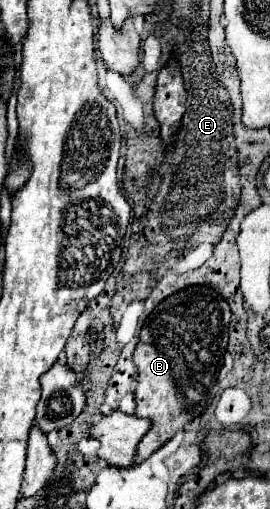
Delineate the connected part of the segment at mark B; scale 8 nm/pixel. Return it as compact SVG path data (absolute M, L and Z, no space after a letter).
M192 286L166 298L146 318L134 352L134 362L138 366L134 398L136 416L148 418L152 428L138 444L134 466L172 440L188 420L200 416L210 404L218 372L224 364L228 326L230 306L216 290L204 286Z

